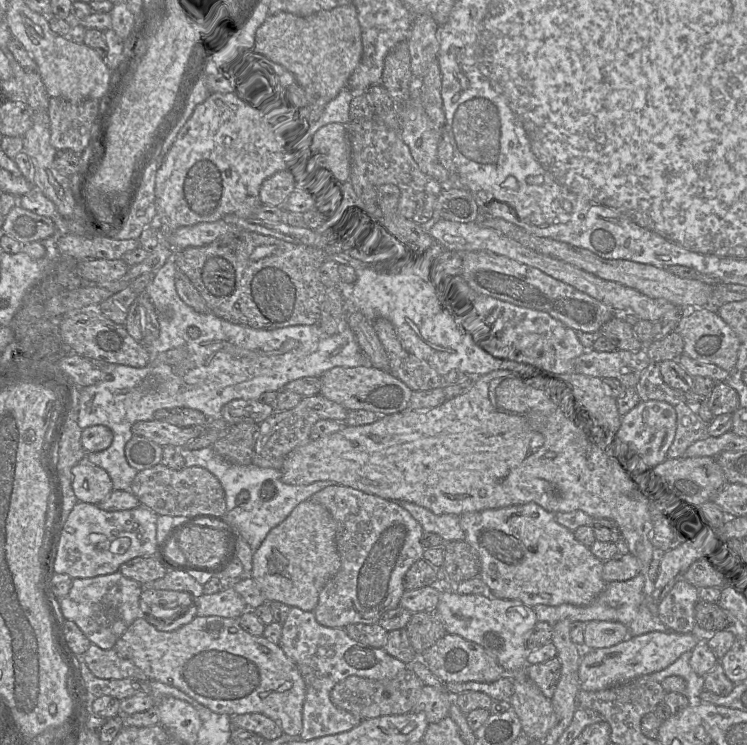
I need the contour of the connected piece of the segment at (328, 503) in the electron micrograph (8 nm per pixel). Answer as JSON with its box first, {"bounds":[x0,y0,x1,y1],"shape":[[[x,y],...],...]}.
{"bounds":[311,485,423,628],"shape":[[[331,485],[316,492],[311,501],[324,506],[336,523],[336,545],[341,558],[337,574],[322,588],[313,611],[319,624],[330,628],[345,628],[352,624],[375,624],[388,611],[400,605],[405,591],[404,577],[414,562],[423,557],[423,529],[411,514],[396,502],[343,485]]]}

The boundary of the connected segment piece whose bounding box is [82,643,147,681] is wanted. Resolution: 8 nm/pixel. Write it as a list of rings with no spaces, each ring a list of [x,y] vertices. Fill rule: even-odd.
[[[91,643],[82,659],[97,678],[147,680],[147,676],[140,668],[120,657],[114,648],[103,650]]]

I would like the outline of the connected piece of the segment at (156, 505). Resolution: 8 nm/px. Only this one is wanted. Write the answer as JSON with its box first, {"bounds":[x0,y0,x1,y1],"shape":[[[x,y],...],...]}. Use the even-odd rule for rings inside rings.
{"bounds":[130,463,226,518],"shape":[[[161,463],[157,464],[138,471],[130,491],[137,497],[142,506],[147,507],[157,515],[189,518],[204,515],[223,516],[226,513],[226,499],[222,485],[211,472],[200,466],[174,470]]]}

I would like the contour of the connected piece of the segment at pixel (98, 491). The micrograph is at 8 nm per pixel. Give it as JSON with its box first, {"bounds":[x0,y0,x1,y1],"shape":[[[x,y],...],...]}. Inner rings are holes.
{"bounds":[72,459,113,505],"shape":[[[86,459],[72,468],[72,487],[79,502],[95,505],[113,491],[113,483],[107,471]]]}

